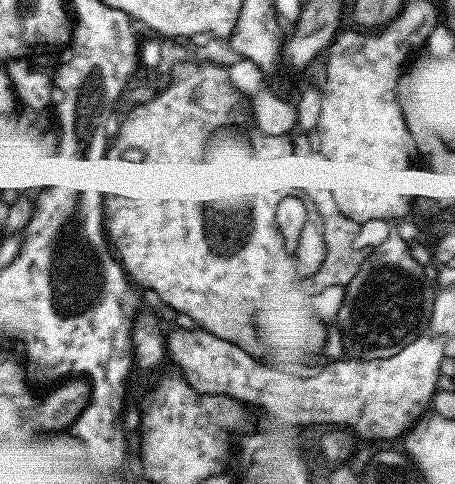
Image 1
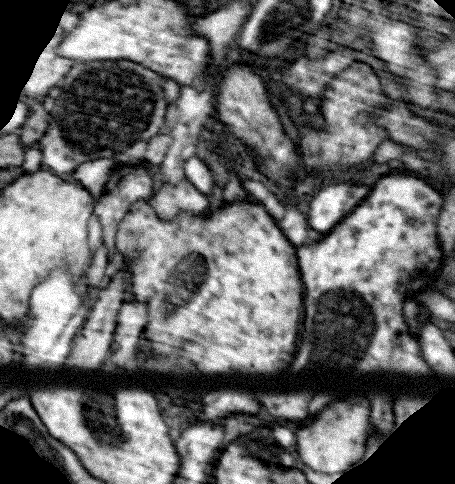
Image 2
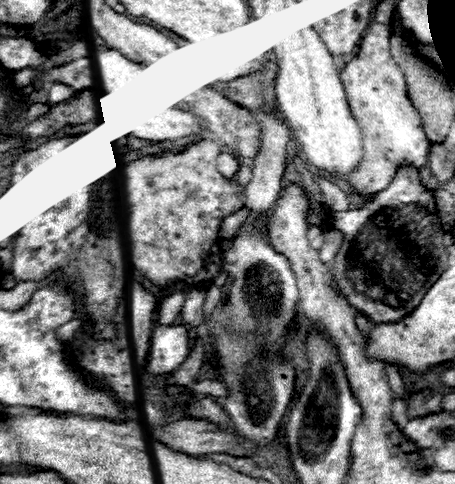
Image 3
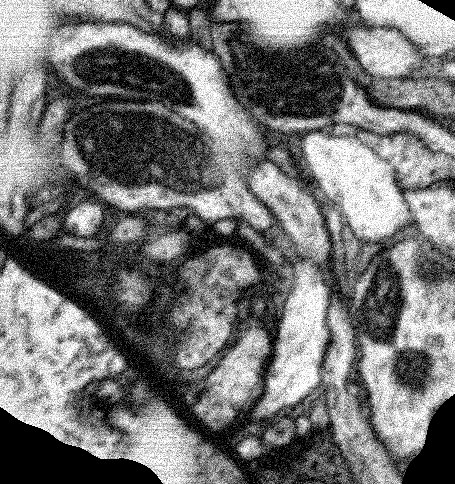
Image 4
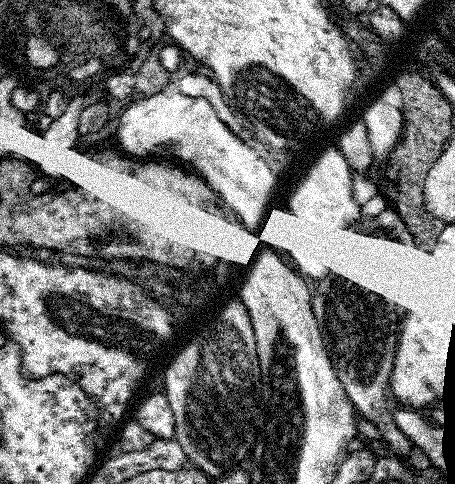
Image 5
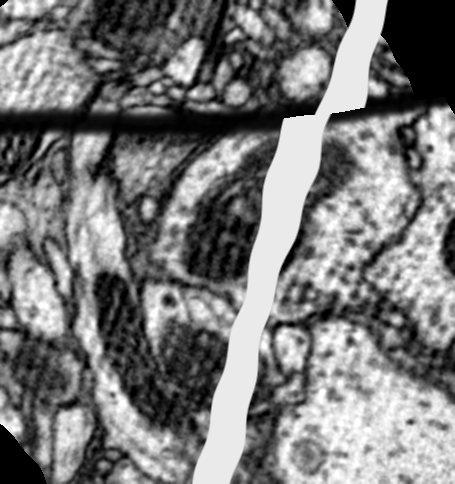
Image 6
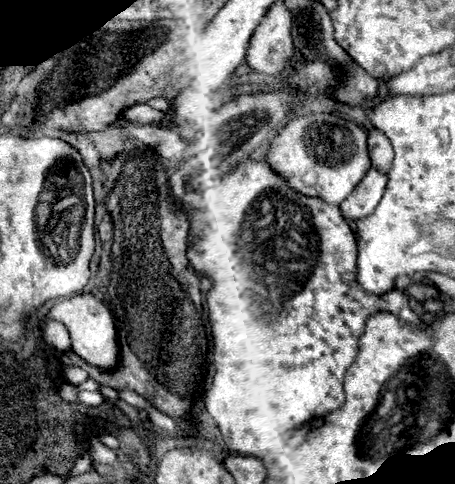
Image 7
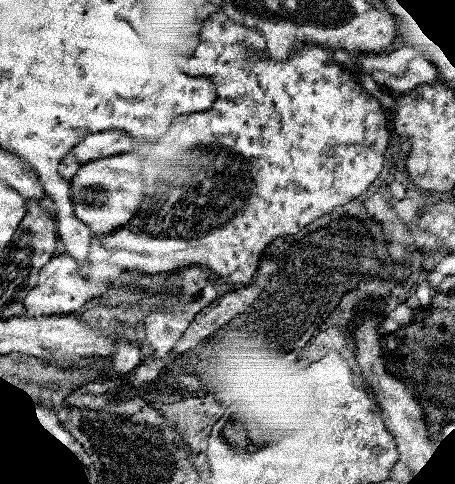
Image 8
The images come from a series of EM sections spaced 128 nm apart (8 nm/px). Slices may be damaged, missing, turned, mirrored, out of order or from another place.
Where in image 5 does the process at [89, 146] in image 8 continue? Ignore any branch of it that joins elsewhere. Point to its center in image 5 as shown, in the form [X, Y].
[156, 416]

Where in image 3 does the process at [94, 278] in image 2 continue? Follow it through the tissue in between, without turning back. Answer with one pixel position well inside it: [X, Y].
[336, 201]

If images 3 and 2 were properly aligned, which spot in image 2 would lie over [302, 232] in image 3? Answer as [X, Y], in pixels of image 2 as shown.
[152, 180]

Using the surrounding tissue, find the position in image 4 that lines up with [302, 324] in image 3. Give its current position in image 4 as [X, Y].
[179, 110]

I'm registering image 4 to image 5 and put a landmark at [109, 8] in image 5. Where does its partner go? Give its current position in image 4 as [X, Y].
[373, 469]

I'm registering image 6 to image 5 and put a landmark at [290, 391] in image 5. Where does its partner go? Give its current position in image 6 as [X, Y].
[134, 384]

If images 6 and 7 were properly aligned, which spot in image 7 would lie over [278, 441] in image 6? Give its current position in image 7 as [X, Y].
[403, 129]

